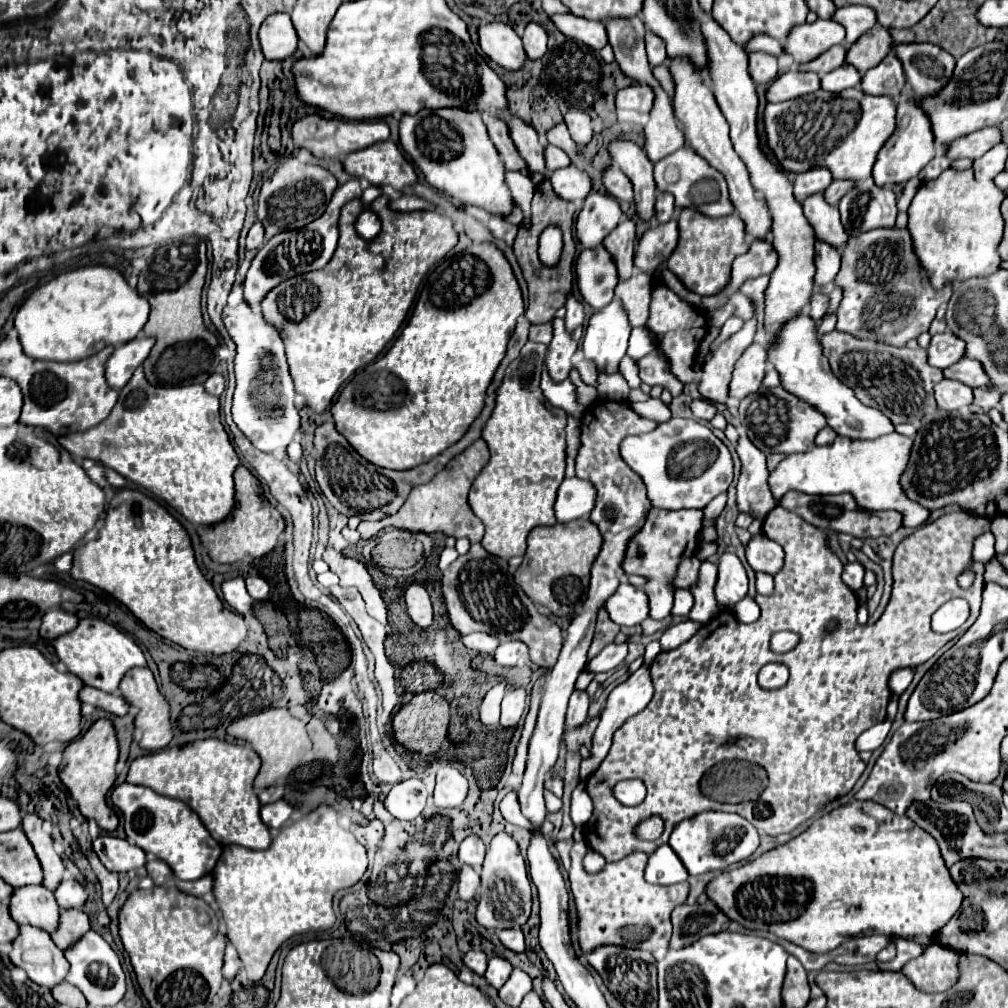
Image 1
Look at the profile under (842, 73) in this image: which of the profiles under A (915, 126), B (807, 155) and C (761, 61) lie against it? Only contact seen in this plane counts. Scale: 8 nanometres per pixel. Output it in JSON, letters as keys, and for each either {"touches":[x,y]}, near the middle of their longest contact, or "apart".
{"A":"apart","B":{"touches":[839,91]},"C":"apart"}

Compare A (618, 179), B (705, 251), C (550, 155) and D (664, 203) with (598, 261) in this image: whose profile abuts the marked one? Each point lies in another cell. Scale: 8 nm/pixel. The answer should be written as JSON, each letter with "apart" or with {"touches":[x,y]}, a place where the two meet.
{"A":"apart","B":"apart","C":"apart","D":"apart"}

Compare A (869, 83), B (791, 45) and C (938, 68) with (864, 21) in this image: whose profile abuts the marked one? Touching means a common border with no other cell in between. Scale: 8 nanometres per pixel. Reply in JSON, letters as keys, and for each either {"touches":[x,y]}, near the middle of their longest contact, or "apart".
{"A":"apart","B":{"touches":[843,28]},"C":"apart"}

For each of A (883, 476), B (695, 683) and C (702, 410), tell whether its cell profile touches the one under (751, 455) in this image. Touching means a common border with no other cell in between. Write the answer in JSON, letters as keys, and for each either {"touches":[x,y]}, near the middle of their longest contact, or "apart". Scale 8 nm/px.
{"A":{"touches":[770,488]},"B":{"touches":[769,513]},"C":"apart"}

